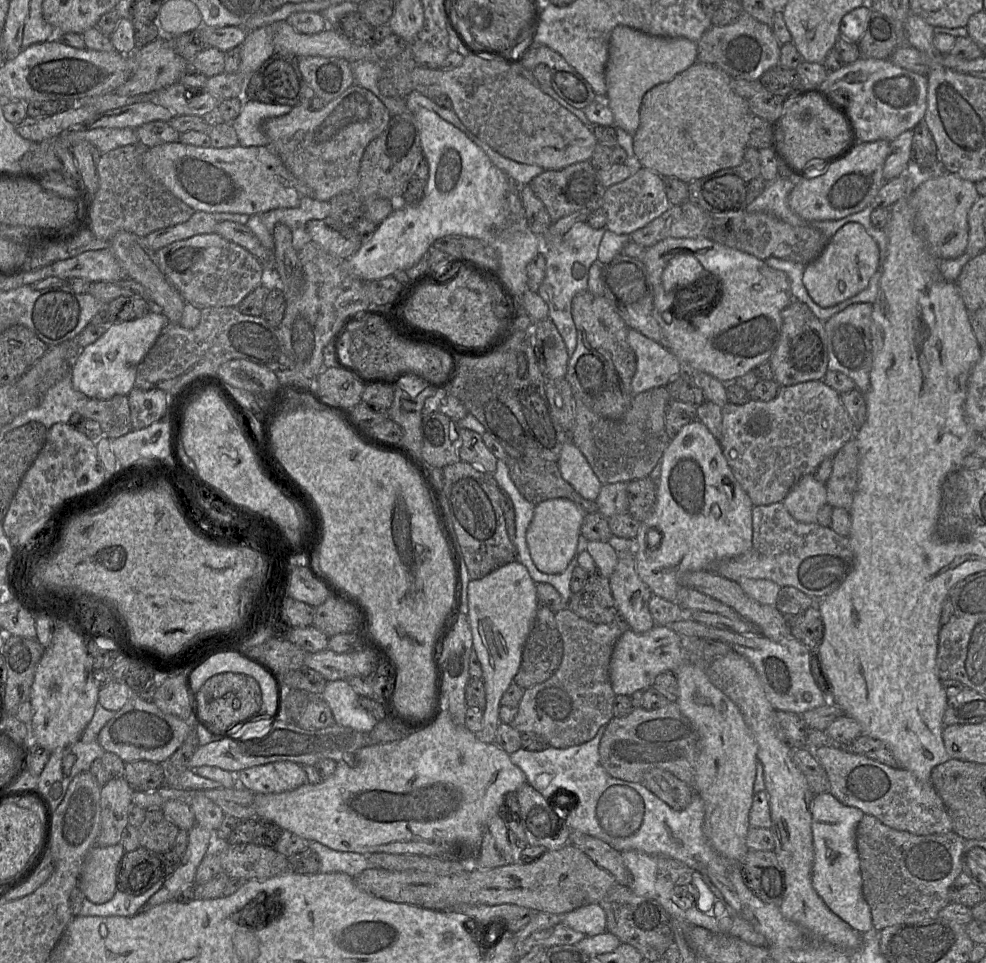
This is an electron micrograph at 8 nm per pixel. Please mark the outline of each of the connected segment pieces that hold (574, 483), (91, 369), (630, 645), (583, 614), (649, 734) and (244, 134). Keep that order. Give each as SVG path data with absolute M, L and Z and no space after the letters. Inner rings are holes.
M568 438L558 460L562 478L584 499L596 501L601 482L579 448Z
M149 312L142 318L122 323L112 323L109 329L96 342L81 349L71 362L73 387L90 399L109 400L115 396L127 396L135 387L137 367L155 344L162 329L169 323L164 314Z
M656 625L645 633L629 629L617 640L609 665L610 683L615 695L630 696L636 691L646 690L653 685L658 674L666 670L676 671L688 661L682 636L670 627Z
M598 570L589 574L585 586L572 595L568 608L580 618L594 624L612 623L618 614L610 581Z
M676 702L654 710L639 707L626 716L613 717L599 744L600 763L614 778L642 784L649 769L659 768L672 773L693 790L698 750L698 731Z
M244 99L239 115L231 123L238 137L238 145L269 146L269 139L262 130L262 123L269 118L288 114L292 108L290 105L265 104Z

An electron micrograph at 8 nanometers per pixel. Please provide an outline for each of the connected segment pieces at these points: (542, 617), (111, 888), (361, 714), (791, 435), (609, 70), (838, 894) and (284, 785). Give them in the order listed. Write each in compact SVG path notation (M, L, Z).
M539 602L513 683L527 689L544 682L559 668L562 657L563 642L555 621L555 613Z
M118 843L108 847L93 846L86 854L78 887L94 904L110 901L117 892L117 868L125 854Z
M346 680L328 681L321 696L329 705L337 725L370 732L378 723L359 705L359 695Z
M823 380L780 386L777 396L770 401L750 399L744 404L727 403L721 409L722 427L718 441L734 477L754 506L782 502L803 476L814 474L820 463L827 457L834 457L856 432L840 394Z
M624 25L615 27L610 36L605 74L613 126L633 136L640 124L639 111L644 94L656 85L671 81L696 62L697 42L684 37L654 36Z
M830 792L815 794L811 806L814 862L812 885L827 907L860 933L873 929L871 910L862 891L856 829L865 815L860 809L842 804Z
M291 761L257 765L234 774L238 784L253 793L282 793L307 783L304 767Z

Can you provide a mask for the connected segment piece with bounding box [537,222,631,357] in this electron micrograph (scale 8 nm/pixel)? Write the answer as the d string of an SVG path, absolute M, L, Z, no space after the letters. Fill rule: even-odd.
M587 222L575 223L563 236L560 243L544 247L546 260L545 277L537 292L548 305L548 319L557 327L562 336L569 357L577 345L577 331L572 317L572 299L588 290L589 269L594 262L604 265L622 253L624 246L631 241L629 235L618 235L606 228L595 229Z

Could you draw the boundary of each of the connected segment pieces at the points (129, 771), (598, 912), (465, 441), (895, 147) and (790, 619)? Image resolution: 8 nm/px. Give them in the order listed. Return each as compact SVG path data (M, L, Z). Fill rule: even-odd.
M147 760L128 762L124 778L133 791L152 791L164 784L164 766Z
M588 904L564 913L563 922L586 936L595 936L606 931L606 915L599 904Z
M458 425L457 433L459 434L459 459L487 473L494 473L498 459L486 447L482 436Z
M907 130L890 141L890 153L883 166L885 181L905 173L911 165L913 131Z
M816 605L804 612L786 616L790 635L812 651L816 649L823 638L823 622Z

